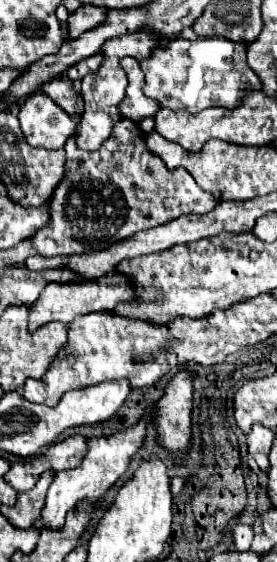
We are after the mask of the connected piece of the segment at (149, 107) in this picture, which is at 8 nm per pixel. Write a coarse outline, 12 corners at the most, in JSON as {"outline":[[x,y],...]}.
{"outline":[[128,57],[126,97],[120,115],[140,123],[160,109],[144,95],[140,63]]}

